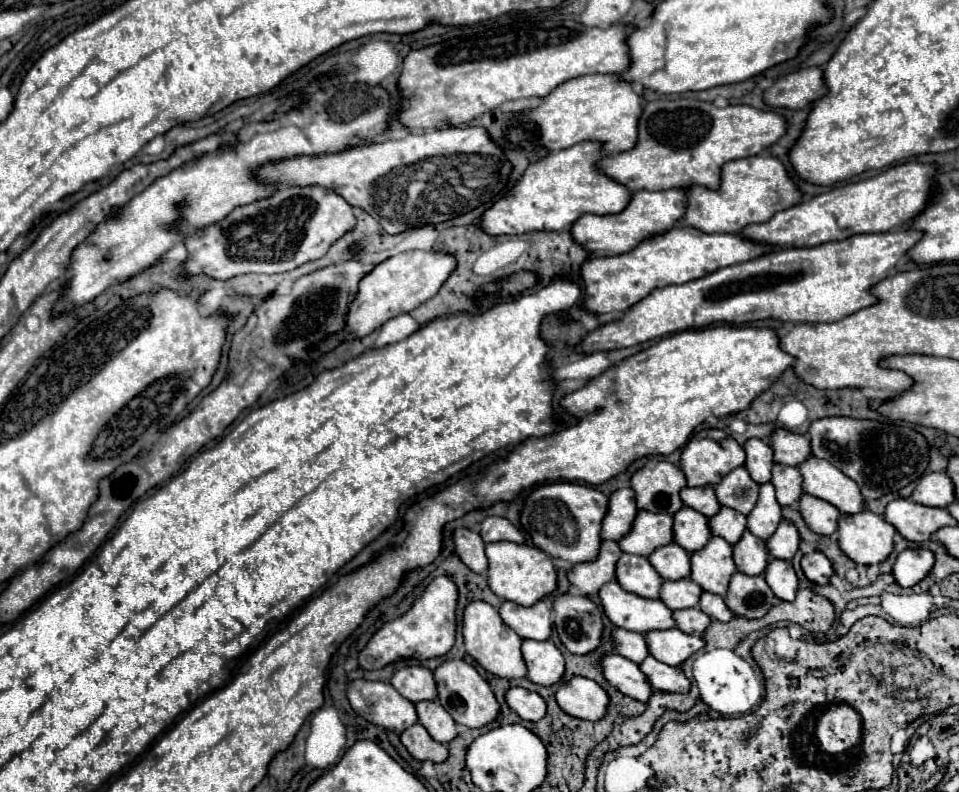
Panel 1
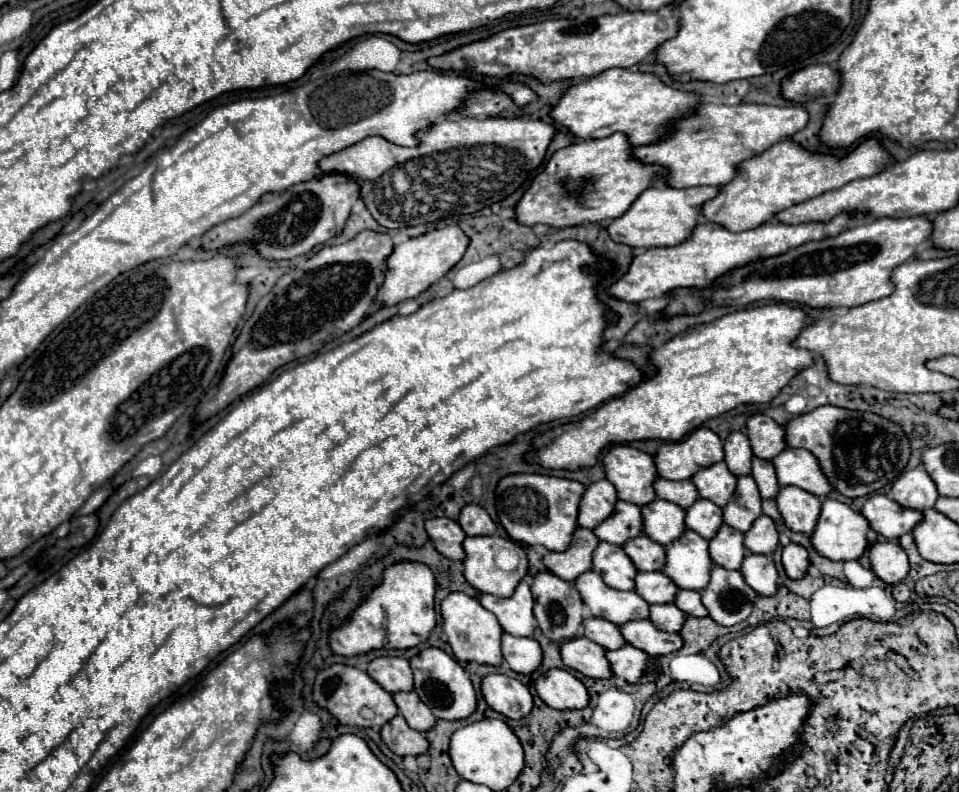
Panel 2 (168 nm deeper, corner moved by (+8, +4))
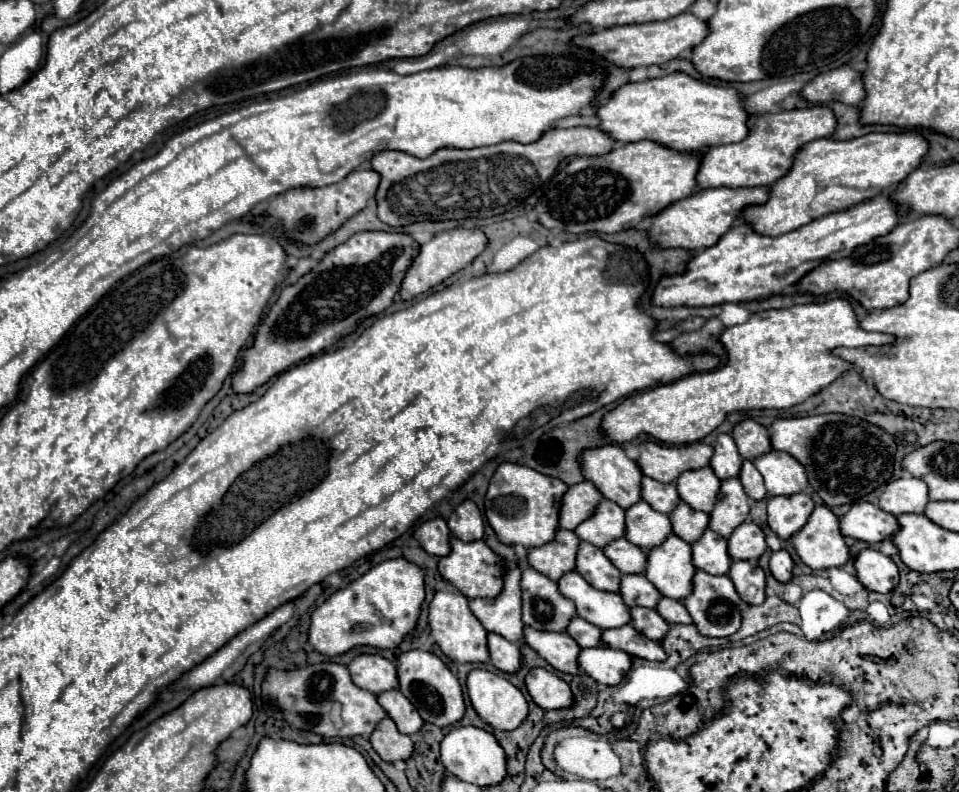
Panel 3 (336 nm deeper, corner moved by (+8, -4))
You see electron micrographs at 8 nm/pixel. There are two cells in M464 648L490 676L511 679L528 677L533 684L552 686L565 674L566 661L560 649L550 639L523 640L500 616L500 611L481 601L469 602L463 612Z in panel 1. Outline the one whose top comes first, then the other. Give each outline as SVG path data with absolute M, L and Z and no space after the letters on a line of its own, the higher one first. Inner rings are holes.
M481 601L469 602L463 612L464 648L490 676L511 679L527 677L527 666L522 654L522 641L500 616L500 611Z
M550 639L523 640L522 654L527 666L527 677L533 684L552 686L565 674L565 658Z

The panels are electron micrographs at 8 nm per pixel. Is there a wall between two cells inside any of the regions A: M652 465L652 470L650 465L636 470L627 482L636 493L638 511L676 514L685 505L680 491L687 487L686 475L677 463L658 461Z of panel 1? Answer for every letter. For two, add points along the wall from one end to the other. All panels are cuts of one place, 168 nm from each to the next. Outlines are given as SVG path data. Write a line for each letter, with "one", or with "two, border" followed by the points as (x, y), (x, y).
A: one

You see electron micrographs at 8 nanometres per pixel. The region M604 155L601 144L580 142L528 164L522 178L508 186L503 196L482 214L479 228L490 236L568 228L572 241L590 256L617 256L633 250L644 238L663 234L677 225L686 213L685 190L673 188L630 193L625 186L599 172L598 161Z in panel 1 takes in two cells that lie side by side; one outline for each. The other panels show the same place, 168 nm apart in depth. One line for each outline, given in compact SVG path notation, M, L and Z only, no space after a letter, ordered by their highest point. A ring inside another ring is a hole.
M580 142L528 164L522 178L508 186L503 196L482 214L479 228L490 236L562 231L584 214L617 214L624 210L631 197L630 190L599 172L598 161L604 155L601 144Z
M637 190L631 193L628 205L617 214L584 214L569 227L570 237L589 255L617 256L633 250L644 238L653 234L663 234L675 227L686 213L685 190Z

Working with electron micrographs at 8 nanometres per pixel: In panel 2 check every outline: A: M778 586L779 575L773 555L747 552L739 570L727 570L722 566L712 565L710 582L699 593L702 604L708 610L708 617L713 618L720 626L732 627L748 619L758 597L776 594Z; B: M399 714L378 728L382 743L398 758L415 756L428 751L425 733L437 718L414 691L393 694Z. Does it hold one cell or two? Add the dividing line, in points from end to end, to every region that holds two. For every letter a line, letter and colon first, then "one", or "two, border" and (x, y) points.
A: two, border (739, 570), (744, 580), (759, 596)
B: two, border (399, 714), (411, 727), (424, 733)

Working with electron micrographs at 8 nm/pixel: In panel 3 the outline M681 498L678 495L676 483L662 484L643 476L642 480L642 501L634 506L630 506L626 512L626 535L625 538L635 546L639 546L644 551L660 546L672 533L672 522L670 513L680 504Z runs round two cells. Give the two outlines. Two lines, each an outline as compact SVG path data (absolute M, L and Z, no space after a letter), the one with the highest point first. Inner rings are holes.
M643 476L642 480L642 501L648 502L654 510L669 514L674 511L674 508L681 502L680 495L676 488L676 483L662 484Z
M638 502L625 512L625 538L644 551L660 546L673 534L670 515L654 510L648 502Z

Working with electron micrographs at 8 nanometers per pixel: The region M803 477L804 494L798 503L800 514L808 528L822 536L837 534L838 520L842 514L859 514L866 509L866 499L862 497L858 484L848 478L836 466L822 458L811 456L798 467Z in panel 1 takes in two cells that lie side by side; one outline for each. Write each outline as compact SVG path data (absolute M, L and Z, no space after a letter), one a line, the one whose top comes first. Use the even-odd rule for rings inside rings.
M811 456L798 467L803 477L803 490L836 506L841 514L859 514L866 509L858 484L836 466Z
M803 494L798 503L800 514L804 517L808 528L812 532L822 536L832 536L837 534L838 520L842 514L836 506L830 502Z

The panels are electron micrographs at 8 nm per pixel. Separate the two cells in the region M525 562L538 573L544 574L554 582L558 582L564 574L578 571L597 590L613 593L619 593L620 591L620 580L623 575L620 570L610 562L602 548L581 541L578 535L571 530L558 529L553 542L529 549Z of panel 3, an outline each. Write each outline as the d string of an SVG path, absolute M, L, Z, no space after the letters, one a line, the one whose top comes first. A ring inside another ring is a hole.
M558 529L553 542L529 549L525 562L538 573L558 582L564 574L576 571L580 543L574 531Z
M581 541L576 555L576 571L597 590L619 593L620 570L610 562L602 548Z

